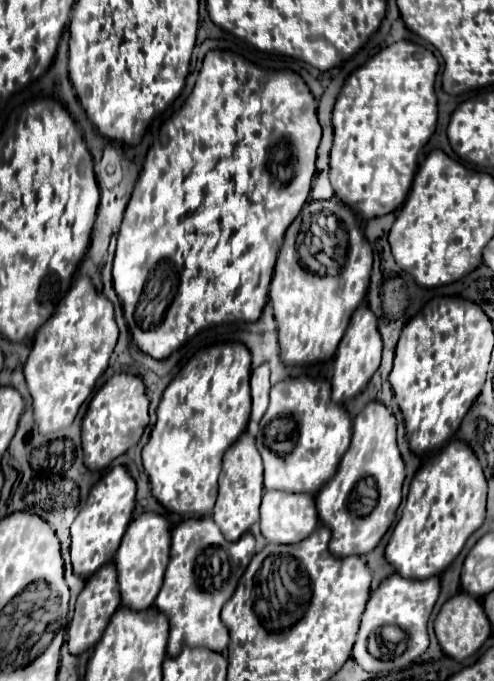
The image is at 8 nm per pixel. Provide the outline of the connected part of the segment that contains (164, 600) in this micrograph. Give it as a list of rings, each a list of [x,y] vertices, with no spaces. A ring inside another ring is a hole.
[[[192,517],[174,527],[170,565],[164,575],[164,585],[154,601],[170,621],[170,657],[176,657],[184,647],[208,647],[218,653],[228,647],[228,629],[220,621],[220,609],[232,597],[238,579],[248,567],[254,555],[254,543],[250,531],[238,541],[226,541],[212,517]]]

